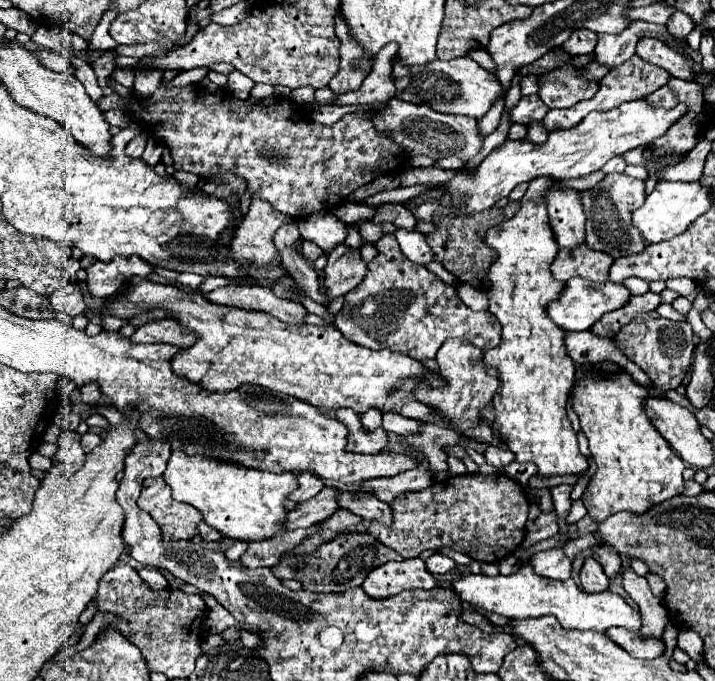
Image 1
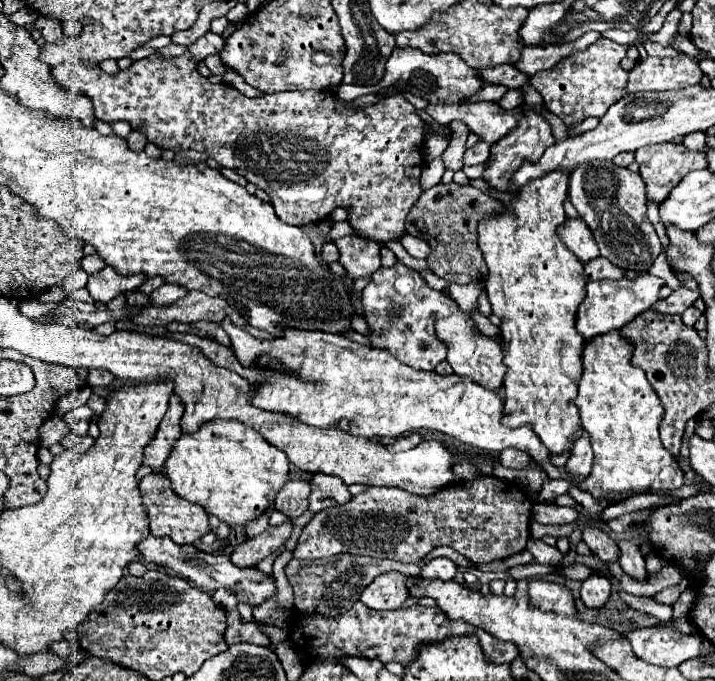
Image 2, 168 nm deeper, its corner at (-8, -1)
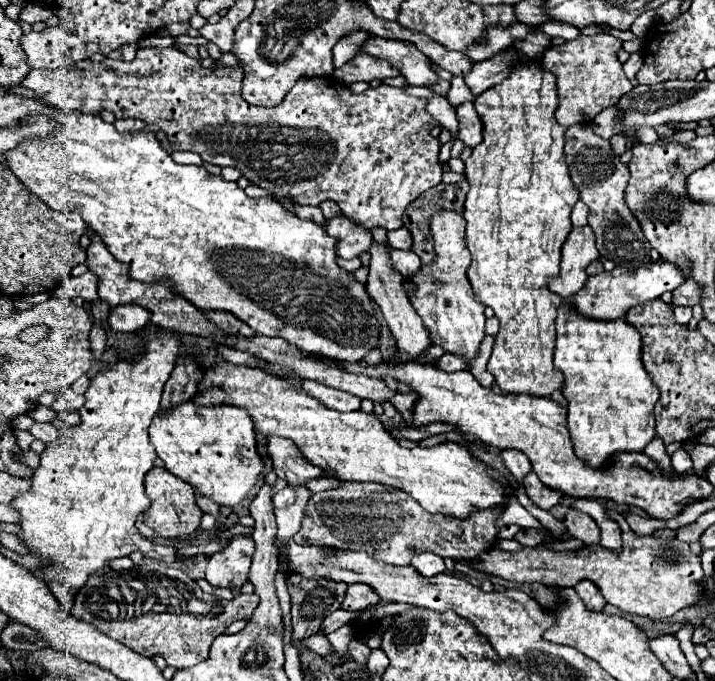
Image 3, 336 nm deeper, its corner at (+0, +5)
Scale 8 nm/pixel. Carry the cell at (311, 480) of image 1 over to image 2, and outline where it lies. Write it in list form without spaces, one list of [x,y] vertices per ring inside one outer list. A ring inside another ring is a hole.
[[[295,479],[285,483],[285,487],[281,487],[281,491],[277,493],[275,499],[275,509],[279,509],[281,513],[285,513],[289,519],[299,517],[307,511],[309,507],[309,483],[305,479]]]

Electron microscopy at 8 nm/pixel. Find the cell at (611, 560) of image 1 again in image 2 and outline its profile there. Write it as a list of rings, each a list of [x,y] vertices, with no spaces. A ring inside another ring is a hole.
[[[585,527],[583,529],[583,541],[595,553],[601,561],[617,561],[619,559],[619,547],[617,543],[599,527]]]

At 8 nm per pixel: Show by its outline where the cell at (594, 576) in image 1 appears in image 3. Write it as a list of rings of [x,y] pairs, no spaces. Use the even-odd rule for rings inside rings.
[[[583,579],[575,585],[577,595],[581,597],[581,601],[585,603],[585,607],[589,611],[601,611],[605,607],[605,599],[601,595],[601,591],[597,589],[597,585],[593,585],[589,579]]]

